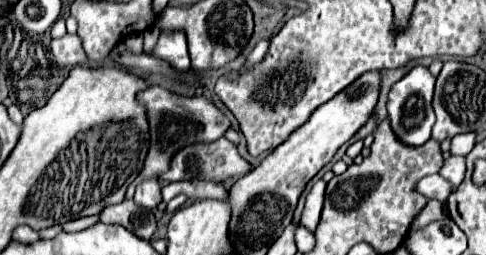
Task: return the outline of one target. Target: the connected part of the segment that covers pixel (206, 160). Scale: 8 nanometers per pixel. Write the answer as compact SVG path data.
M216 140L210 144L198 142L174 154L168 172L160 174L164 182L178 182L190 178L228 180L240 178L250 170L250 164L238 154L230 140Z

